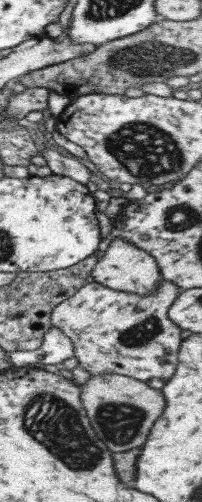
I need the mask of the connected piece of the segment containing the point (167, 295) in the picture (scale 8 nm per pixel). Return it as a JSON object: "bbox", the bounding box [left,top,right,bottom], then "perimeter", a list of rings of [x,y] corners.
{"bbox":[50,280,182,390],"perimeter":[[[159,280],[155,290],[145,296],[107,288],[93,281],[85,283],[73,296],[54,306],[50,321],[51,325],[73,344],[74,357],[79,361],[77,365],[91,376],[118,374],[147,384],[154,390],[160,390],[174,373],[182,342],[182,331],[167,317],[167,310],[178,294],[178,287],[167,280]]]}

